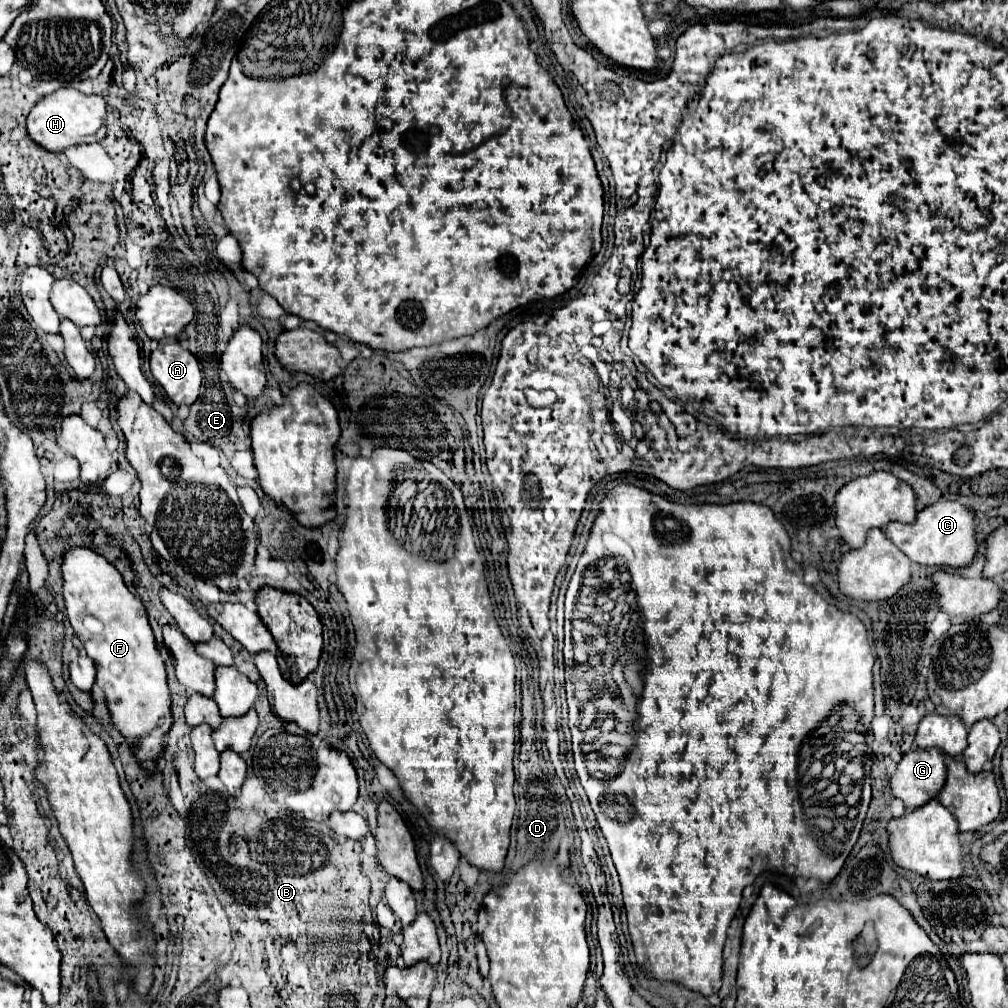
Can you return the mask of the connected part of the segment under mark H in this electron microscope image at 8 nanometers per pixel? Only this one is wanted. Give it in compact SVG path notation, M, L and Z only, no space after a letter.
M59 88L57 92L41 98L33 106L33 110L27 116L27 132L45 150L59 154L69 146L103 142L107 136L105 118L107 102L103 100L103 96L87 96L75 88Z

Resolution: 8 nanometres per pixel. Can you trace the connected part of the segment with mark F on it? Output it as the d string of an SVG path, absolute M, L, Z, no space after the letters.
M87 546L65 550L61 576L65 616L87 650L87 654L79 654L69 662L71 682L79 690L91 692L97 668L97 684L105 692L113 724L127 738L143 768L153 772L163 754L163 734L171 728L173 716L169 710L171 696L165 678L165 664L155 648L147 610L141 600L129 592L119 570Z

